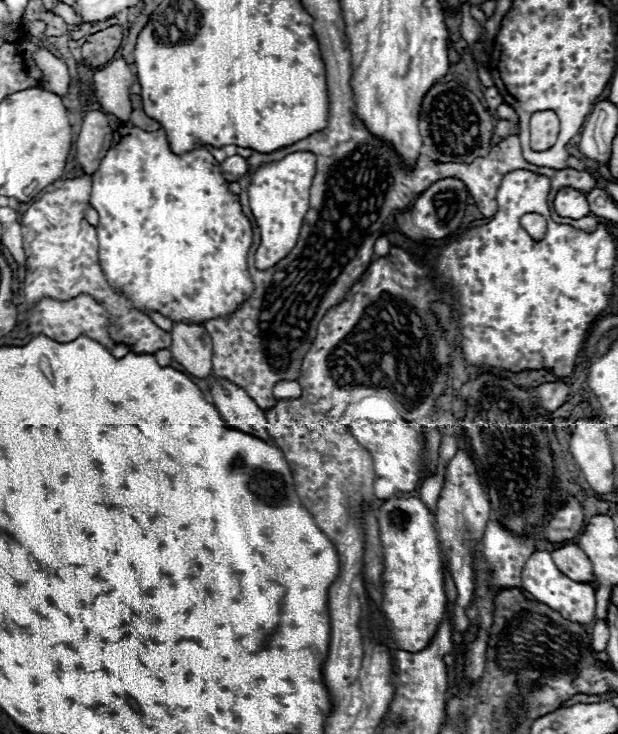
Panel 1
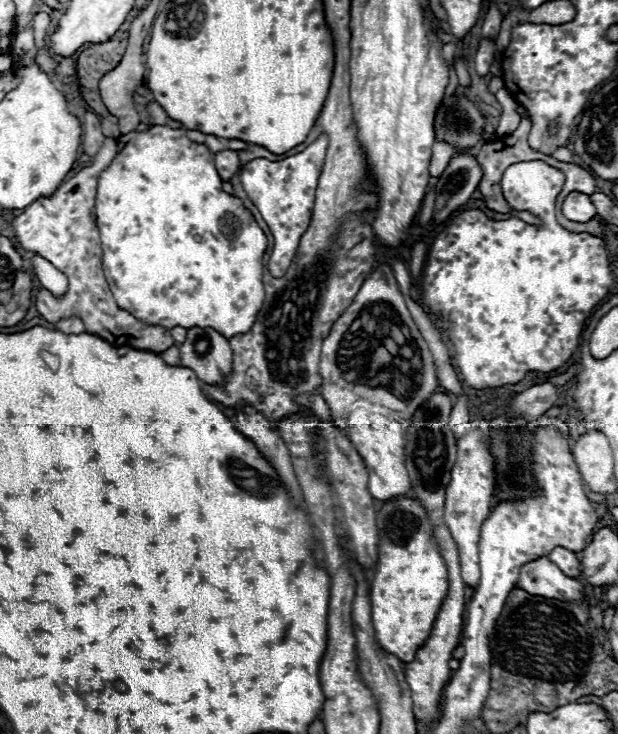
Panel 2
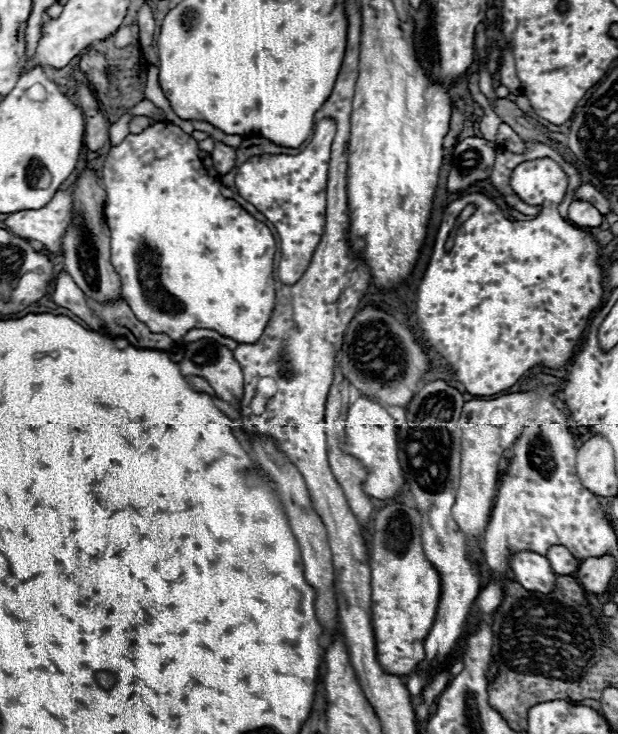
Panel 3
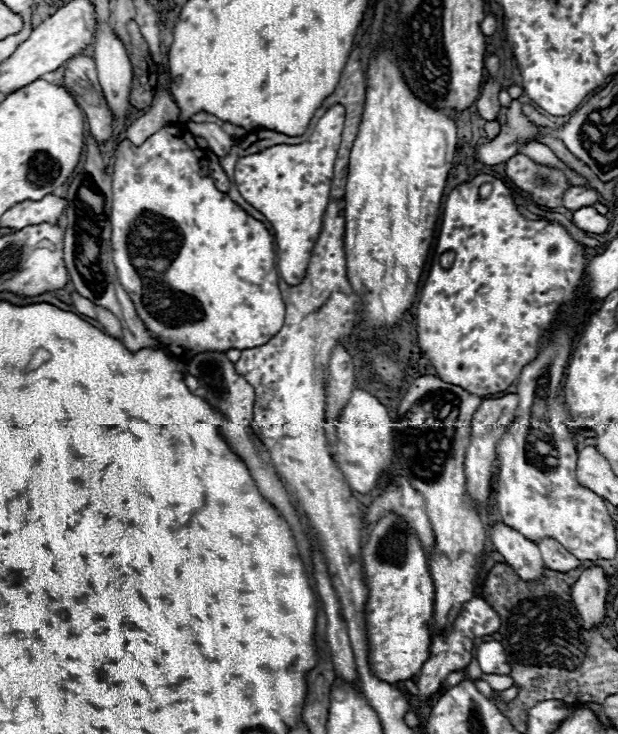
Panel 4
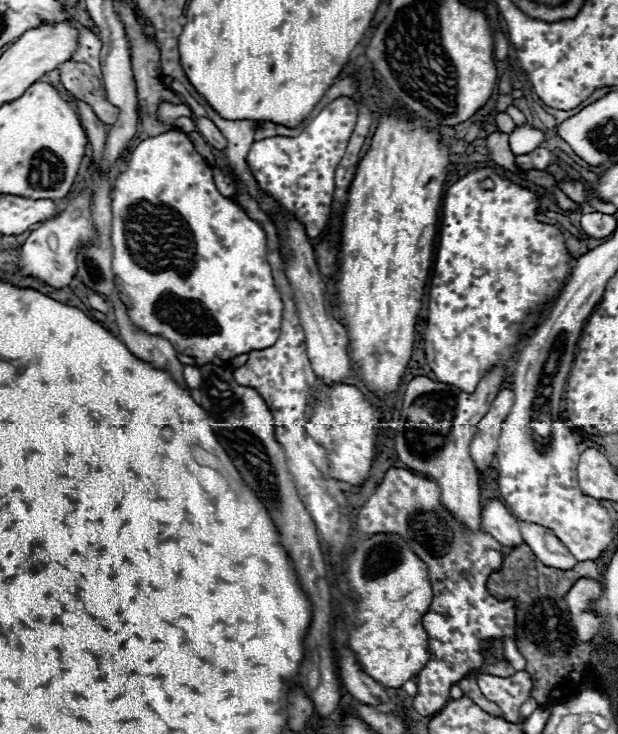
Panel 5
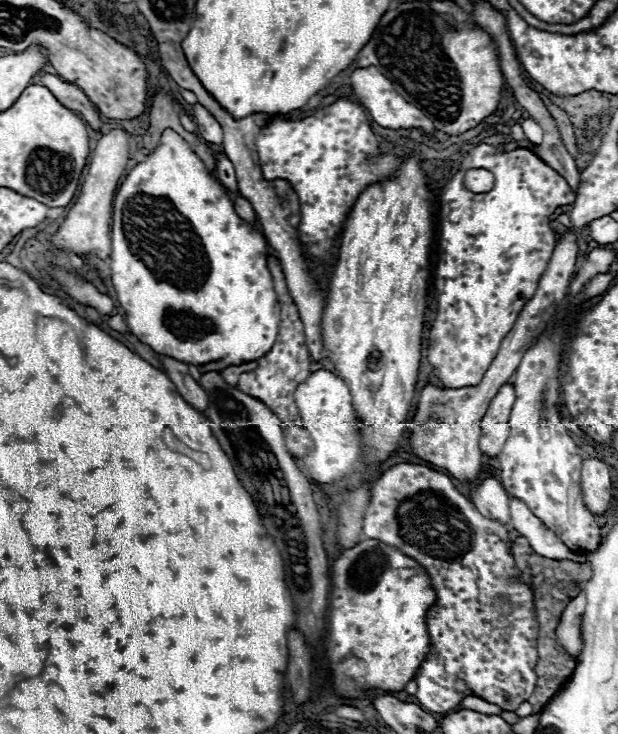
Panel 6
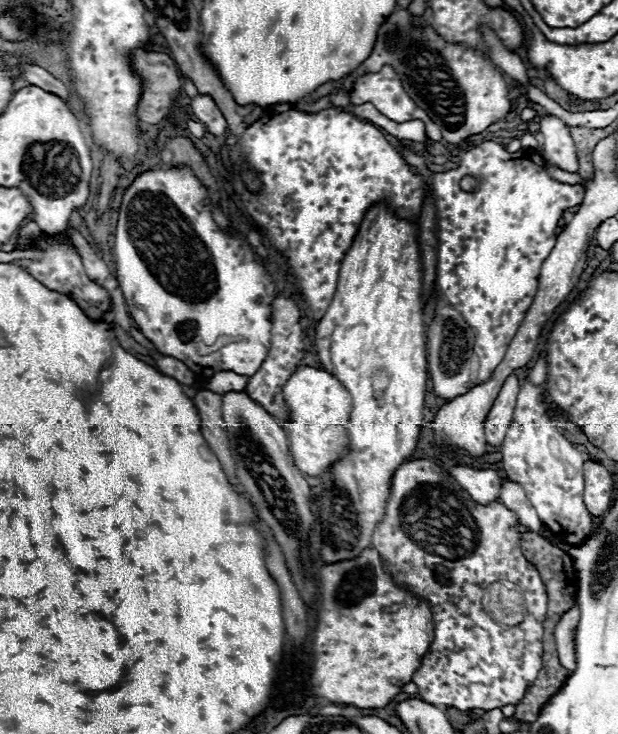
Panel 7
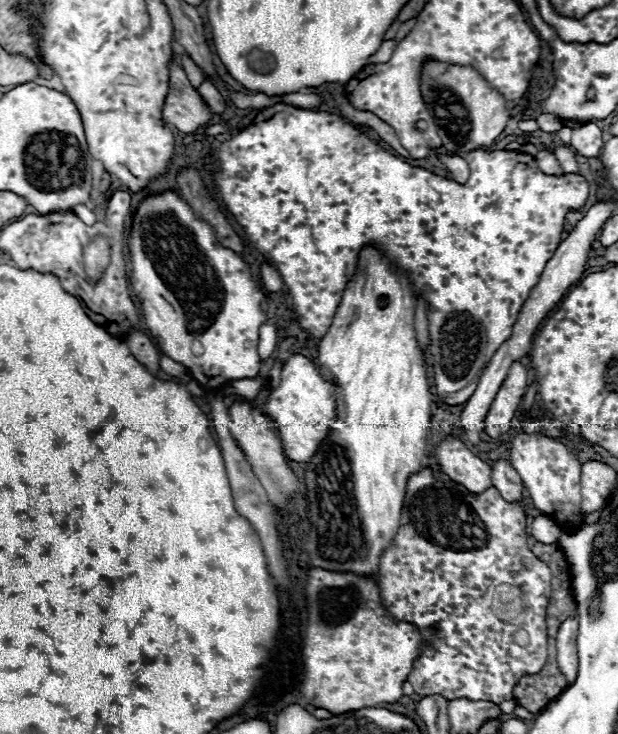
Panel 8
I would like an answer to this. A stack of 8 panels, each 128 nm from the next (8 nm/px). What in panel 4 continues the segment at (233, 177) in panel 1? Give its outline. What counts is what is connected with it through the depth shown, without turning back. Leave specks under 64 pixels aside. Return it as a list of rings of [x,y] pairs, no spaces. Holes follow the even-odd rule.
[[[188,122],[186,128],[188,128],[194,136],[204,138],[204,140],[208,142],[210,150],[212,150],[218,158],[226,156],[226,154],[232,150],[232,146],[234,146],[232,138],[230,138],[220,126],[216,126],[216,124],[210,124],[210,122],[202,122],[202,124]]]

